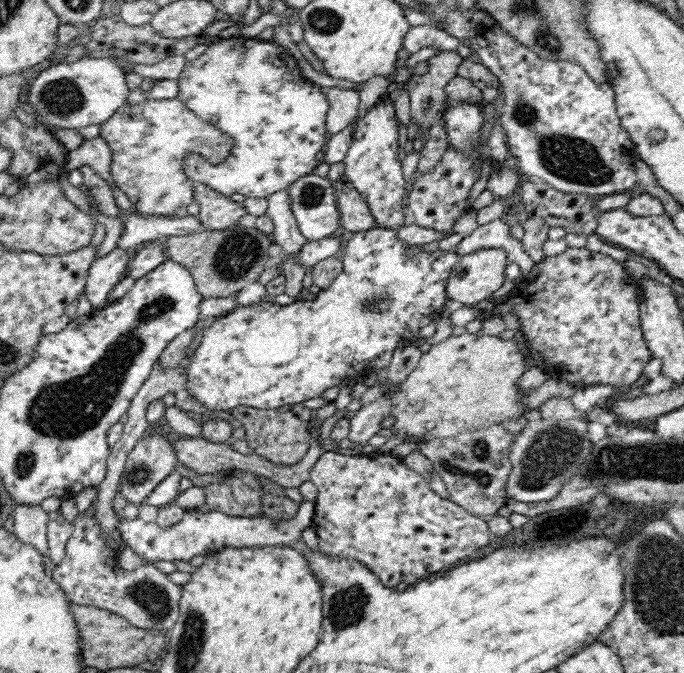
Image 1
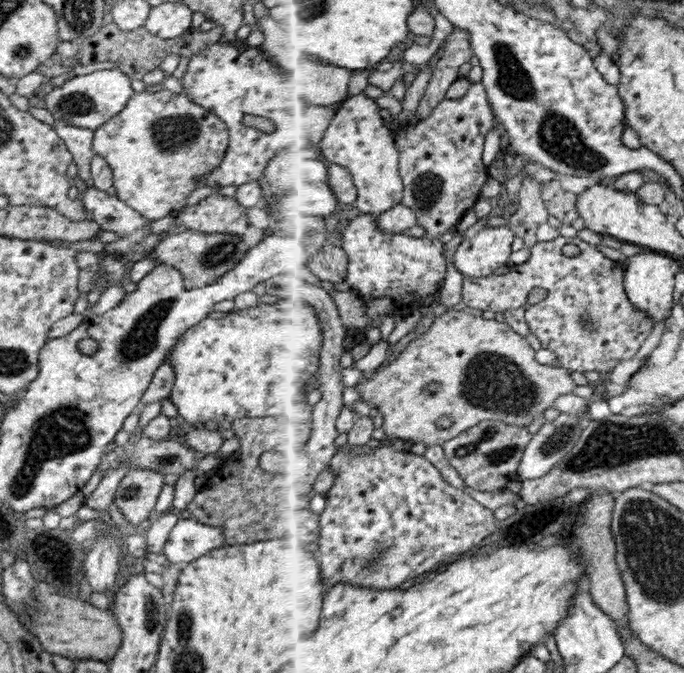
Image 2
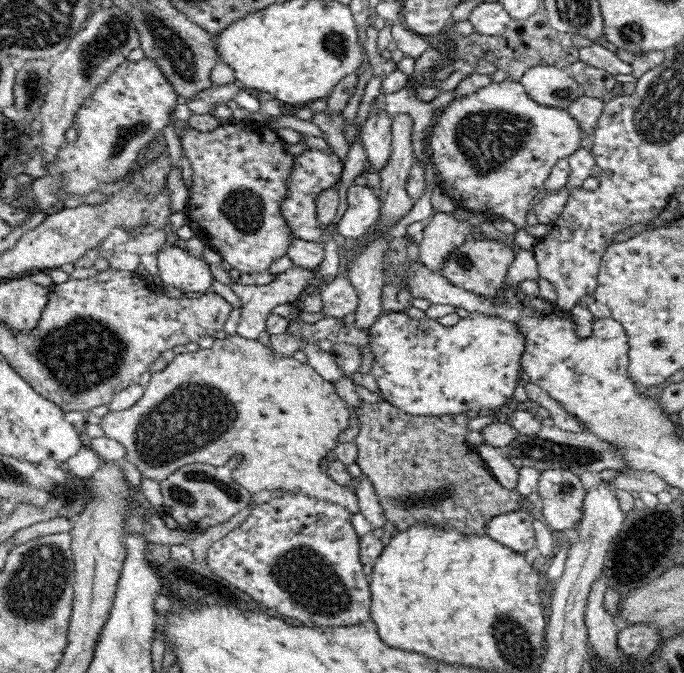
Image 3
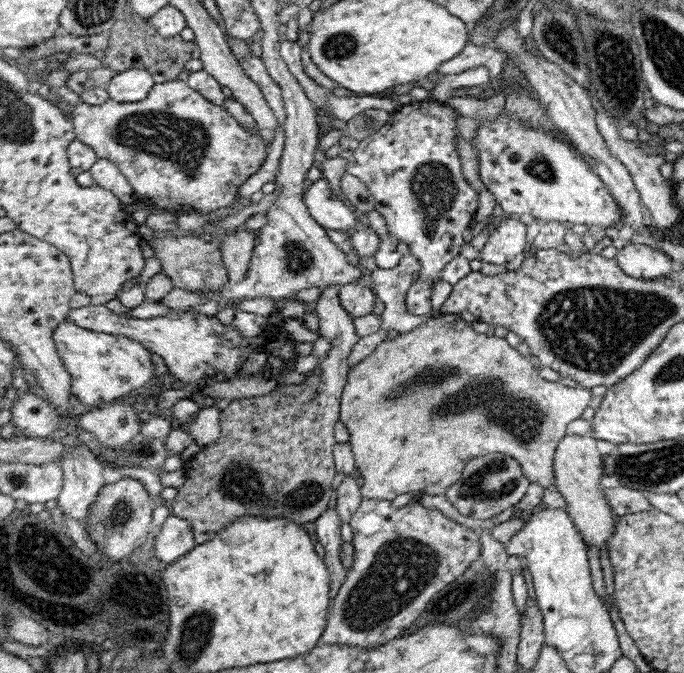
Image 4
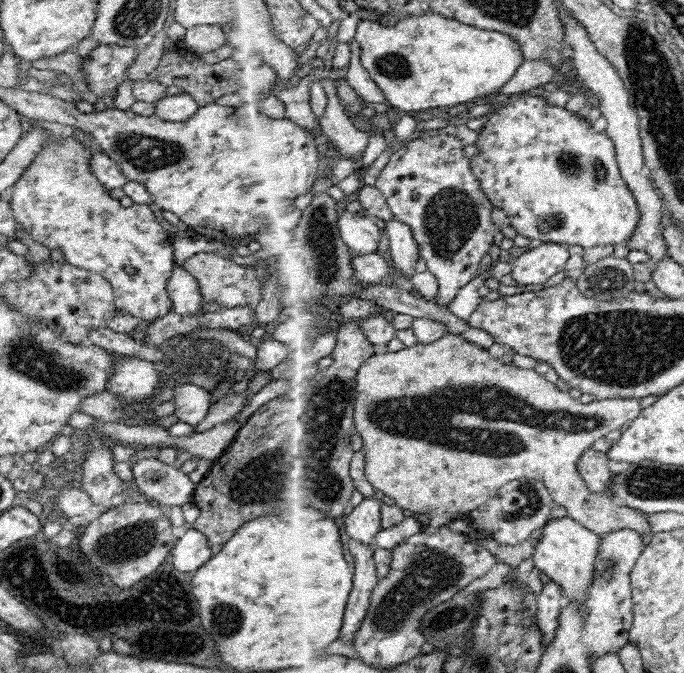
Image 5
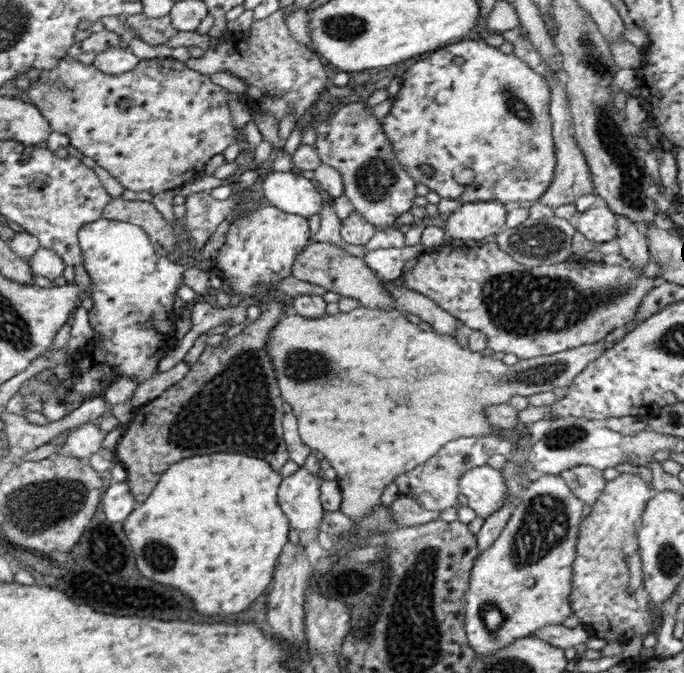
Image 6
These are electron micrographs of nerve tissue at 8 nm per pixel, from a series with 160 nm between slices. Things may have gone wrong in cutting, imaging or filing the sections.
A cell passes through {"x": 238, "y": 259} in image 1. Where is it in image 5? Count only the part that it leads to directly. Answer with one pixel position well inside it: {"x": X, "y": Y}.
{"x": 232, "y": 286}

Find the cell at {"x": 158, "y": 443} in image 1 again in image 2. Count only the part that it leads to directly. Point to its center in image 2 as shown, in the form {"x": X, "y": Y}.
{"x": 137, "y": 496}

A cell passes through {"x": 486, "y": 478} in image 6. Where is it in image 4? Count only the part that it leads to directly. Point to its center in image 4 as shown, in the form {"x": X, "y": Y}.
{"x": 576, "y": 622}

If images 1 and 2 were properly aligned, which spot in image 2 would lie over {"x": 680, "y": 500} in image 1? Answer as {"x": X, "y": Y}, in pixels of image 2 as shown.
{"x": 678, "y": 476}

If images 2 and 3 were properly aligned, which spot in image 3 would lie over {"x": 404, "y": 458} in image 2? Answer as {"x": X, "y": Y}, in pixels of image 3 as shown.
{"x": 283, "y": 488}

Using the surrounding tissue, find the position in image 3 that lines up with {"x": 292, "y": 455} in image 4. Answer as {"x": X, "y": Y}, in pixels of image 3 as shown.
{"x": 404, "y": 453}

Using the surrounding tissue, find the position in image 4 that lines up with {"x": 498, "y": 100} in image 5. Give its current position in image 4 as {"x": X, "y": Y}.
{"x": 457, "y": 78}

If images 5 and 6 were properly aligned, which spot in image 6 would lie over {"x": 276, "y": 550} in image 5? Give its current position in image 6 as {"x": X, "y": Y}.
{"x": 208, "y": 500}

